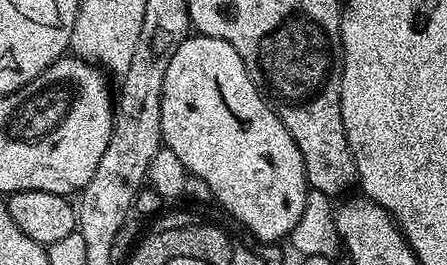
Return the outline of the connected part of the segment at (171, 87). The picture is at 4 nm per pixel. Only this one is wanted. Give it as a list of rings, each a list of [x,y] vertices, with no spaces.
[[[196,34],[182,44],[178,44],[178,52],[174,52],[174,57],[170,59],[170,64],[166,68],[166,80],[162,84],[162,136],[164,137],[163,145],[170,152],[174,152],[178,160],[182,160],[189,175],[198,180],[206,180],[206,184],[210,184],[213,199],[217,203],[220,201],[224,205],[225,212],[233,214],[254,237],[261,238],[259,240],[261,243],[276,244],[281,241],[279,238],[287,239],[291,235],[294,224],[298,224],[298,216],[302,216],[302,208],[306,208],[306,196],[310,189],[308,177],[304,171],[302,152],[298,152],[298,144],[294,144],[294,136],[290,136],[290,132],[270,105],[269,99],[262,93],[255,80],[248,75],[242,56],[238,56],[238,52],[234,52],[234,48],[226,44],[226,40]]]

